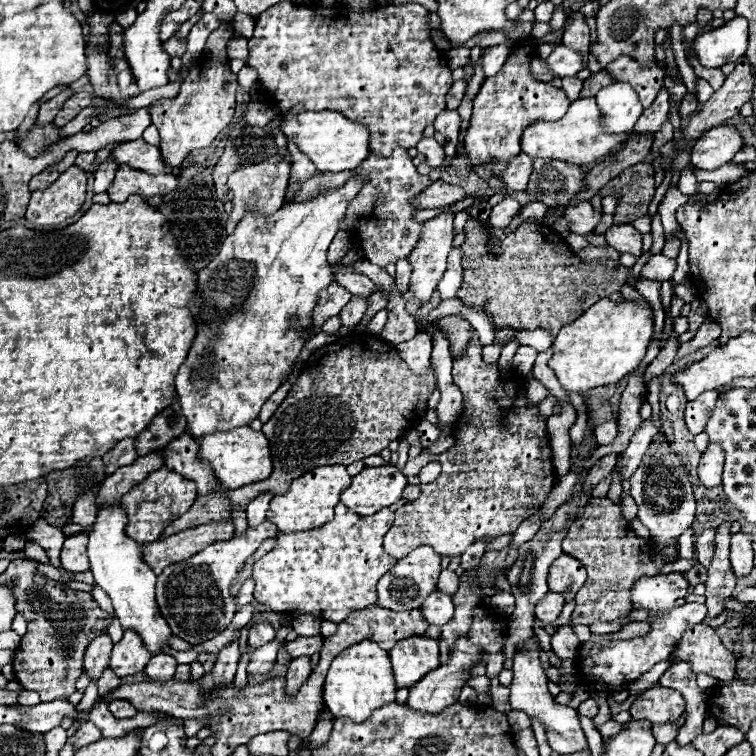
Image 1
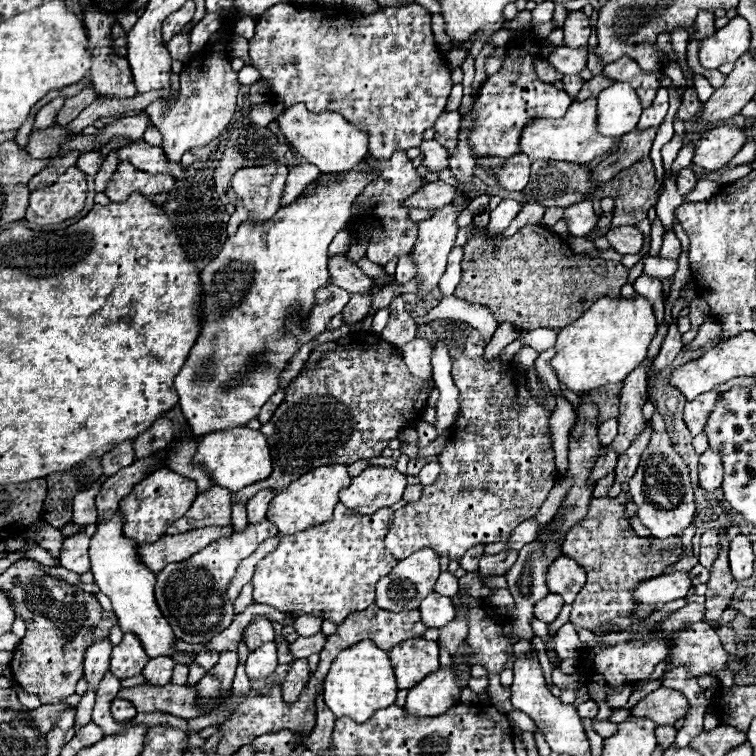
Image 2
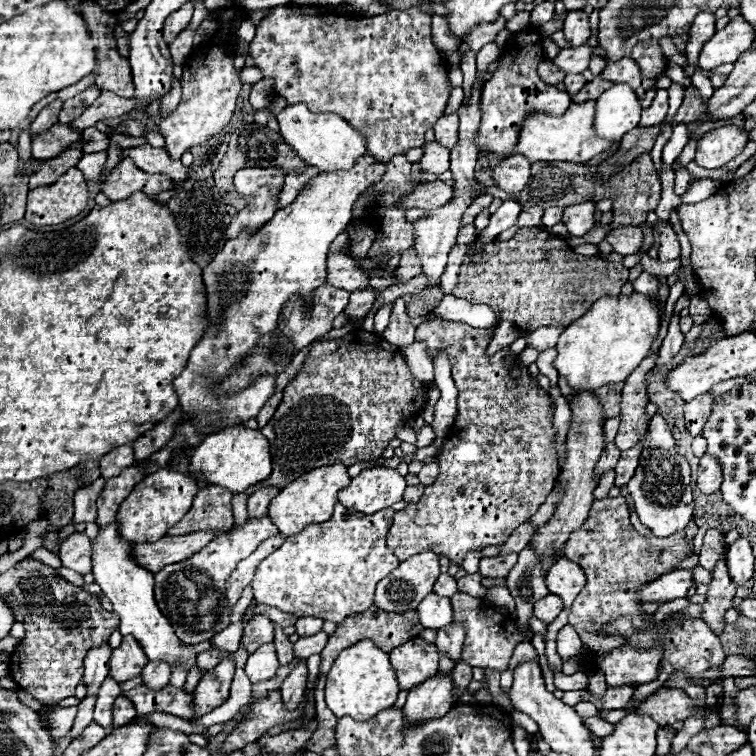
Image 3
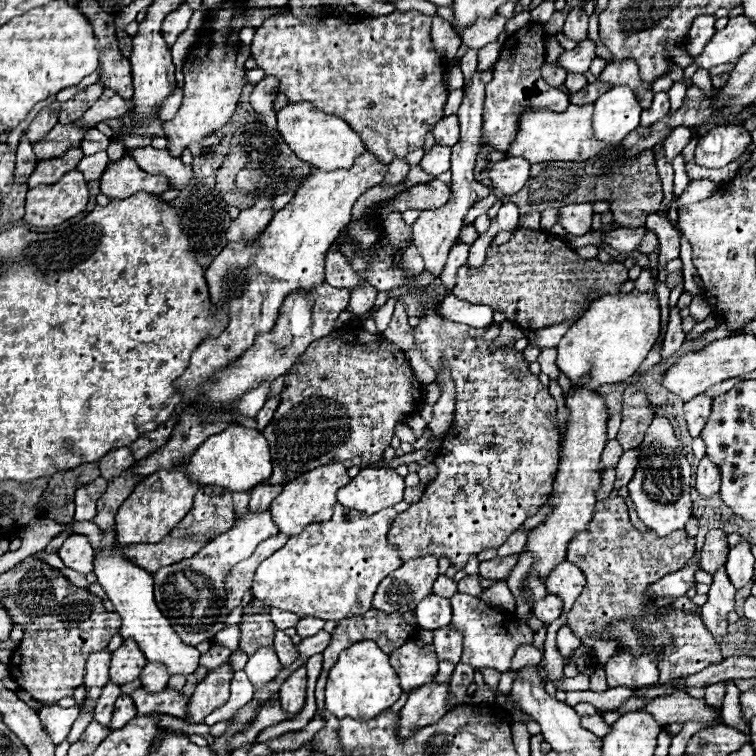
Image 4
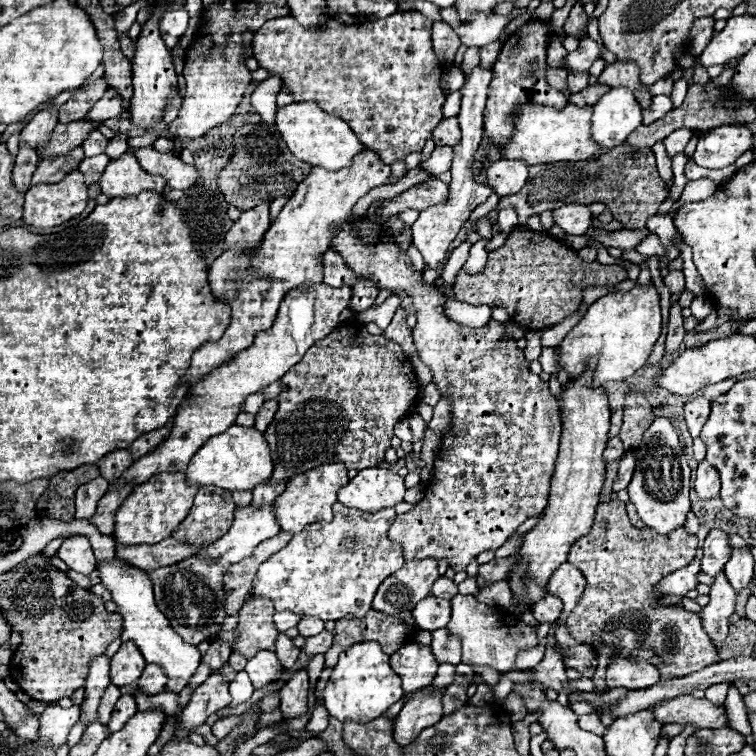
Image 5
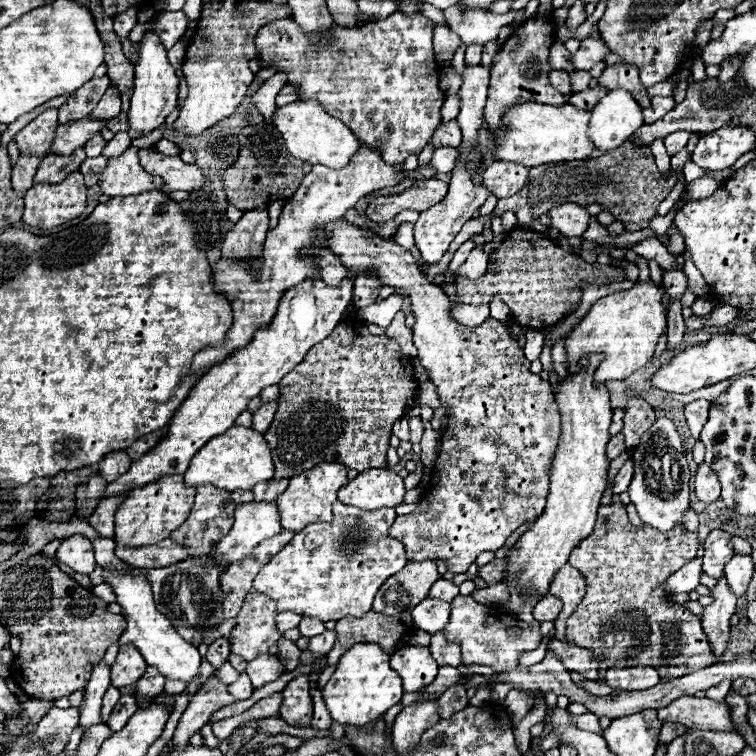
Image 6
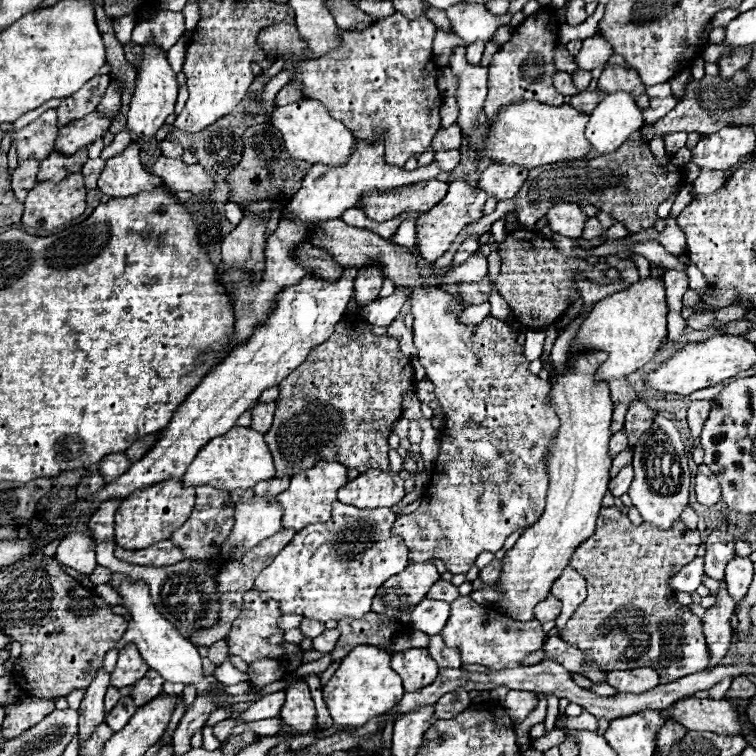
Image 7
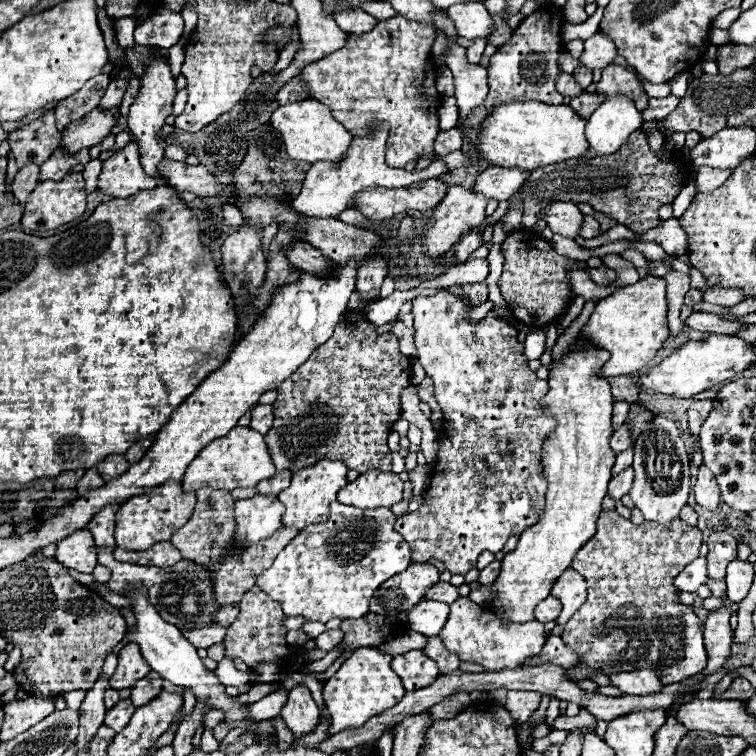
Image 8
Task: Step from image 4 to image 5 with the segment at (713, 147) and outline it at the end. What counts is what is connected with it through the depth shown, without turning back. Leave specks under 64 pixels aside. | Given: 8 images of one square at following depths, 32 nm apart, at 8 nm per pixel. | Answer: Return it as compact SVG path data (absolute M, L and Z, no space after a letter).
M722 126L700 136L692 160L702 168L720 170L752 148L754 134L746 126Z

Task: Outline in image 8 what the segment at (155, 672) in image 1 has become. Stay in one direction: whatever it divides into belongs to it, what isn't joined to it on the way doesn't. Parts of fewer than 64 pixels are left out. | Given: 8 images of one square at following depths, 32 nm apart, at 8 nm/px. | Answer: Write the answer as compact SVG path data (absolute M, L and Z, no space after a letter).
M150 672L146 678L142 678L134 684L130 700L138 708L138 706L144 706L146 702L154 700L160 692L162 692L162 678L158 678L158 674Z

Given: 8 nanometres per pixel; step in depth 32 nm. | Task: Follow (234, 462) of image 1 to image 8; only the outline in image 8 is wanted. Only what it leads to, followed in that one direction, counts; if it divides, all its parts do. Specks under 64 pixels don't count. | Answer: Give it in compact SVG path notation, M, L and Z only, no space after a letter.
M246 426L232 428L226 436L216 438L210 442L188 466L182 488L184 492L196 492L200 488L214 488L214 490L234 490L234 488L252 488L260 480L266 480L276 474L274 464L270 462L270 454L266 450L266 442L262 434Z

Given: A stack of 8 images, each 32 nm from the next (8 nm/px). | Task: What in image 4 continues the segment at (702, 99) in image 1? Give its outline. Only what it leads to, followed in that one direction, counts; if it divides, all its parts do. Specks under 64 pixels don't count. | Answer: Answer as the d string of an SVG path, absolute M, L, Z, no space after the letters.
M698 68L691 78L694 85L698 86L706 96L712 93L712 82L708 70Z

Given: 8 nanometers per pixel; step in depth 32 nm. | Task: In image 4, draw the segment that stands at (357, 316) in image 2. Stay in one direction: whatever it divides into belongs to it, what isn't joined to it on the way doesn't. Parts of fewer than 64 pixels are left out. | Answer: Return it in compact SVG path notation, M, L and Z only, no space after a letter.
M366 282L366 286L356 286L352 290L352 296L350 296L350 306L348 306L348 312L352 312L354 316L360 316L364 312L368 312L372 306L374 306L374 300L376 300L376 294L378 290L374 290L374 286L370 286Z

